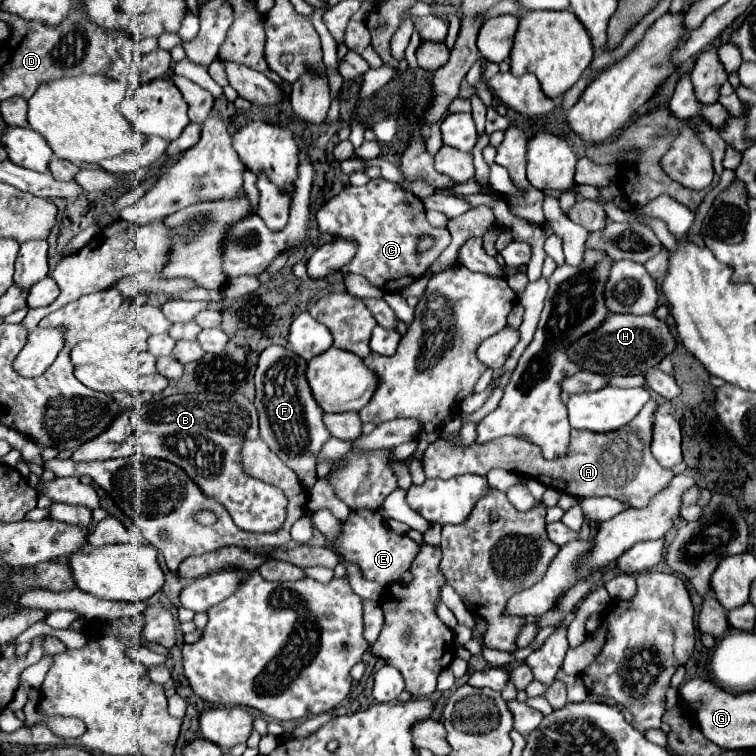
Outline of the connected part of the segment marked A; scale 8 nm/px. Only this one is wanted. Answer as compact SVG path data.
M648 400L648 404L640 410L640 414L626 424L624 428L618 428L616 432L584 432L584 430L572 430L568 456L560 456L556 460L544 460L540 448L536 444L528 444L526 440L504 436L500 440L488 442L488 444L470 444L470 446L458 446L448 440L438 438L432 442L424 452L424 472L426 478L442 478L448 480L452 476L460 474L480 474L486 476L492 468L502 468L508 472L524 474L530 478L538 478L542 484L552 486L566 494L580 494L580 496L610 496L618 498L622 502L628 502L632 508L644 508L648 506L648 500L656 496L656 492L662 492L668 486L668 480L672 480L672 470L664 470L658 466L650 452L652 444L652 416L656 414L658 404L656 400Z

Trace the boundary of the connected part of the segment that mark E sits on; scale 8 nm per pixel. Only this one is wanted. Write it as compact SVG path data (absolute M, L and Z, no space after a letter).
M356 510L356 512L350 512L350 518L342 524L342 534L336 540L336 548L348 562L358 564L362 568L364 578L376 580L382 586L388 586L392 582L398 582L400 576L410 568L418 552L418 542L388 530L378 510L376 512Z

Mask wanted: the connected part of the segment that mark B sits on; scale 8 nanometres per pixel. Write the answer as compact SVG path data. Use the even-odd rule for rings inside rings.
M174 394L136 408L122 408L108 430L82 444L72 454L72 460L92 462L128 458L134 454L168 460L180 466L204 496L220 502L238 528L278 530L286 520L288 498L280 488L264 484L244 472L240 454L236 454L236 434L244 440L258 438L258 412L244 394Z

